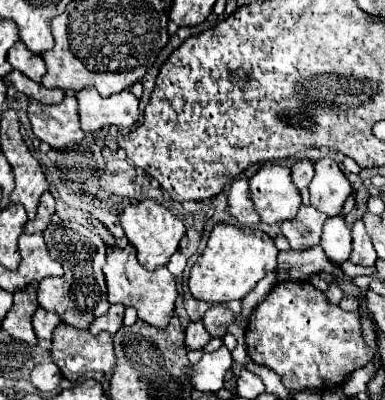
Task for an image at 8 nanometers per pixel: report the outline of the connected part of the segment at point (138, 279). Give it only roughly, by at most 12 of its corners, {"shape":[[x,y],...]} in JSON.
{"shape":[[109,248],[109,304],[133,306],[155,328],[169,324],[175,276],[141,268],[135,248]]}

